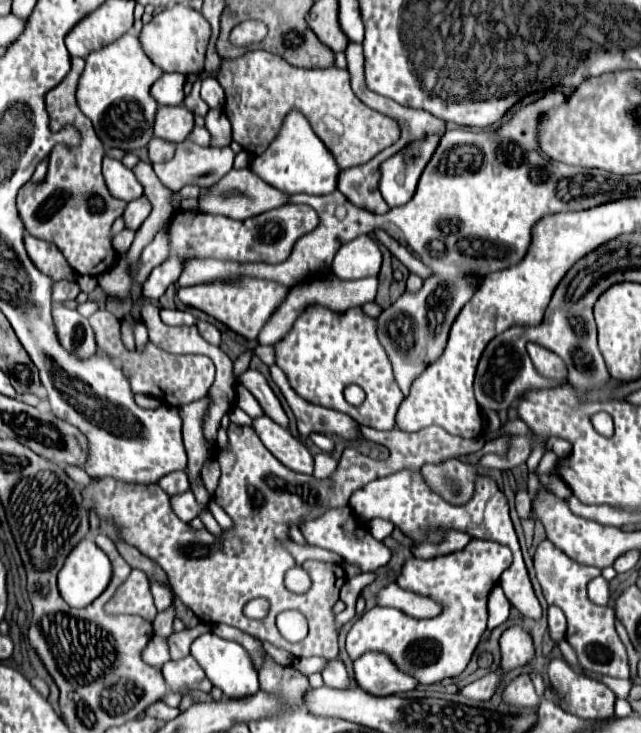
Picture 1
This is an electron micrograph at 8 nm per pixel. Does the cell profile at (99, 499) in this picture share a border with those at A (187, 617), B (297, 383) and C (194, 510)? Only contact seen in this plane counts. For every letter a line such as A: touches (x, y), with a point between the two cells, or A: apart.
A: touches (187, 606)
B: touches (377, 429)
C: touches (178, 516)

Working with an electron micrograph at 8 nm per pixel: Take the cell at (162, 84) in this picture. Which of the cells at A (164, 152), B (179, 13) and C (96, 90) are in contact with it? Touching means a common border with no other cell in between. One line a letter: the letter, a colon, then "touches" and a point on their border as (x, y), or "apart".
A: apart
B: touches (175, 72)
C: touches (150, 92)

